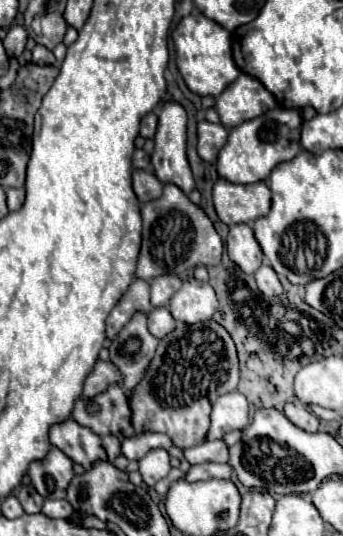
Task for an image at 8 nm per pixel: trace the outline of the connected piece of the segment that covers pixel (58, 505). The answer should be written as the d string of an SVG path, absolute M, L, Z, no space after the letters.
M47 499L43 503L43 513L47 517L55 519L67 519L73 513L73 507L67 503L67 499Z

